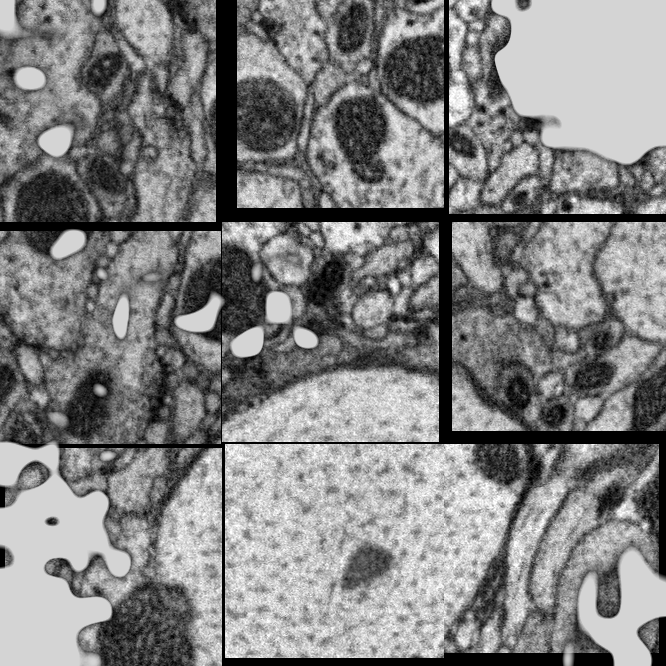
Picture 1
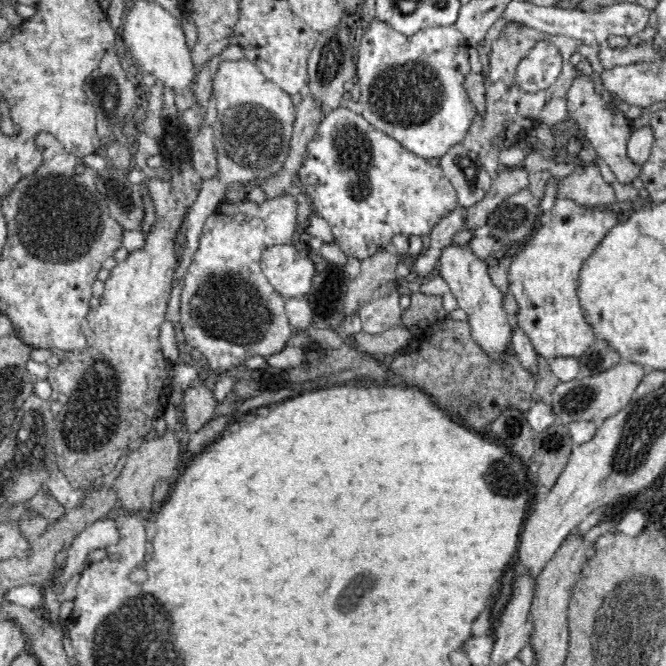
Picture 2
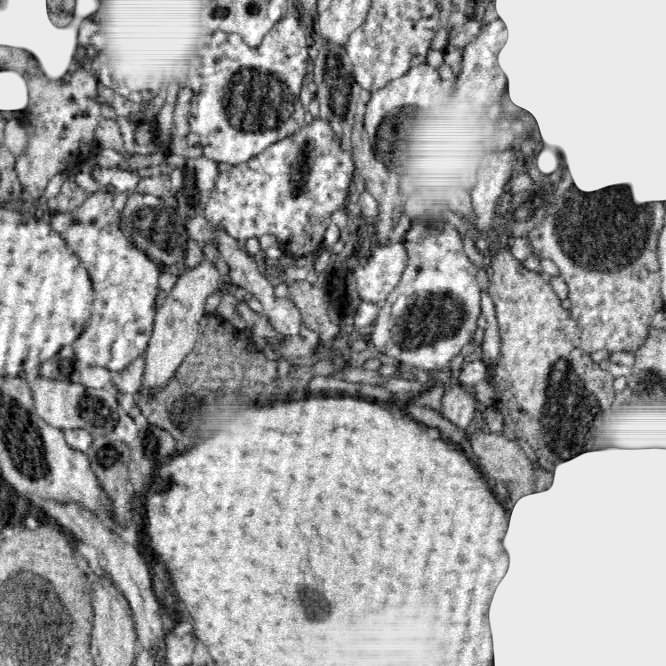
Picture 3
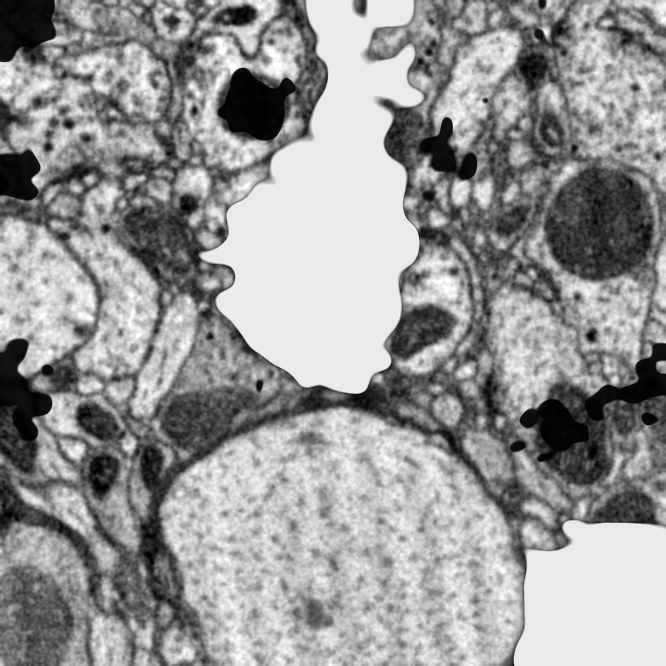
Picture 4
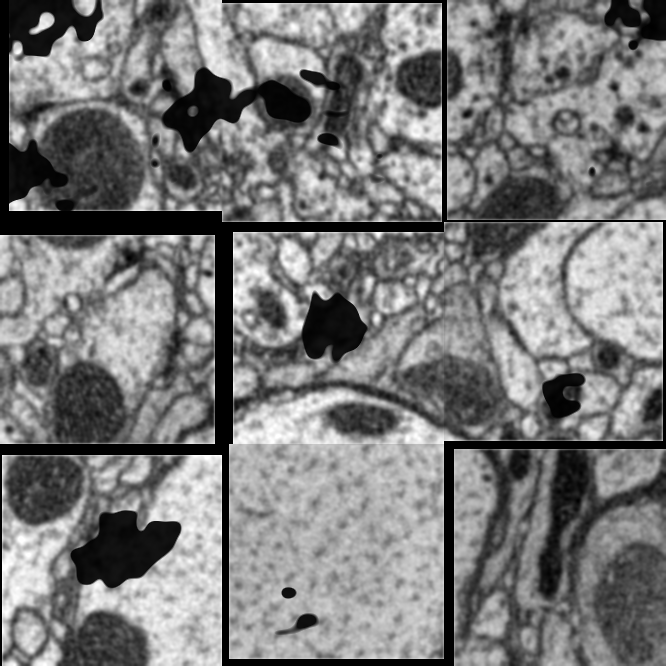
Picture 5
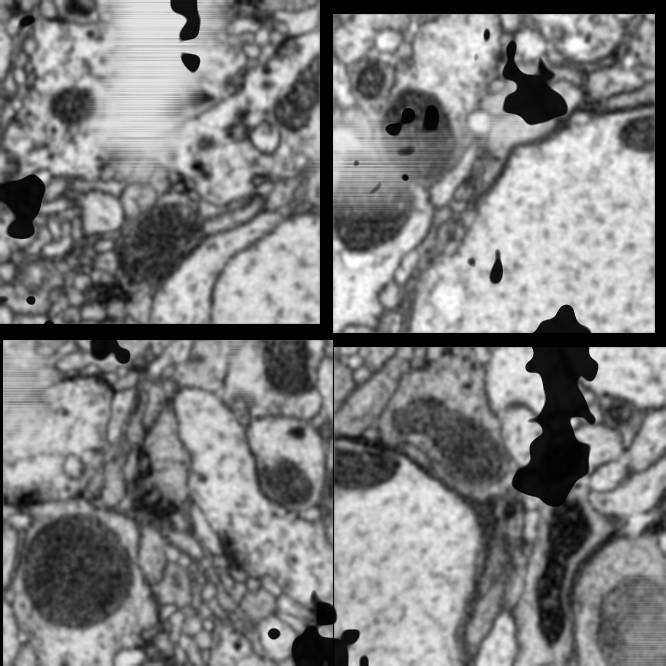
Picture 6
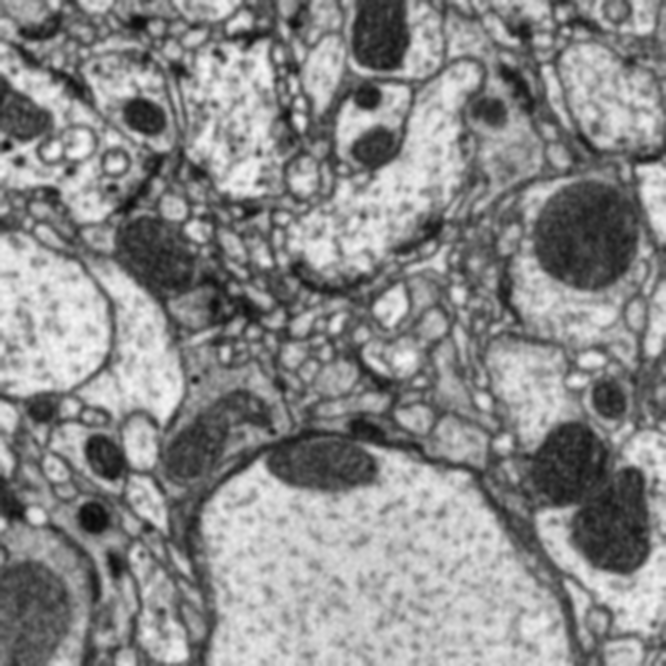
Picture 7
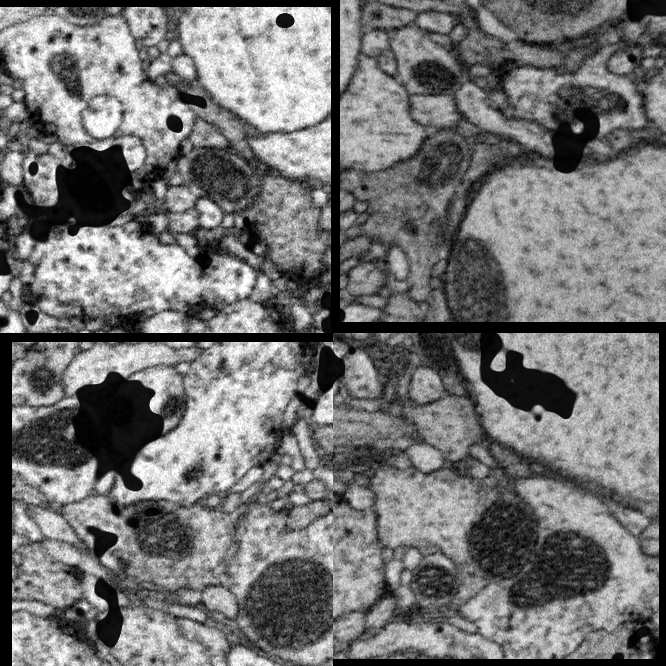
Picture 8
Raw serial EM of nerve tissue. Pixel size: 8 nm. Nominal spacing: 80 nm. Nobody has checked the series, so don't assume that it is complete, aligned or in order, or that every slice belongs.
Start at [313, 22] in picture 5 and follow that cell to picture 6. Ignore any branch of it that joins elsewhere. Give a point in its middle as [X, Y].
[274, 373]

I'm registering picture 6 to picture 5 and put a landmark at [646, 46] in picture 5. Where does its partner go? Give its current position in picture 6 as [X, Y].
[281, 64]

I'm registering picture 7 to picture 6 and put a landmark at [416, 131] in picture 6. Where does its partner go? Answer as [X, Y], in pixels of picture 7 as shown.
[570, 450]

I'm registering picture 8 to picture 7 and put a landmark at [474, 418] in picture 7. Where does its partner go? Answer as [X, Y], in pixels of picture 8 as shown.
[433, 451]

